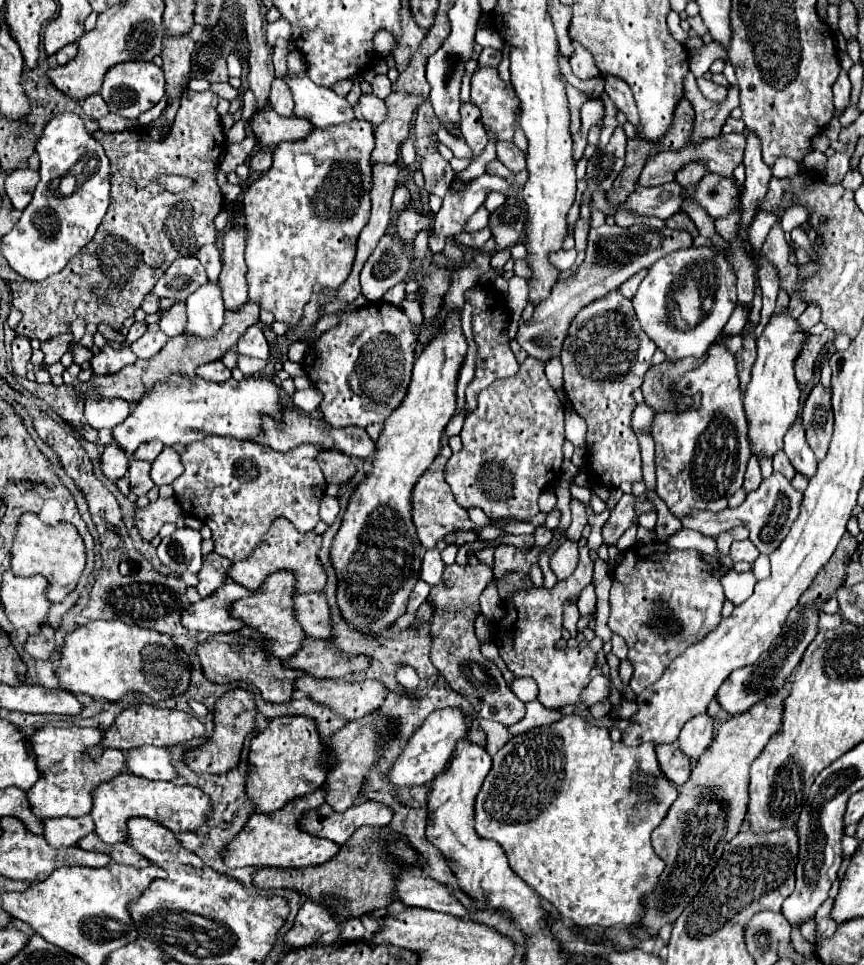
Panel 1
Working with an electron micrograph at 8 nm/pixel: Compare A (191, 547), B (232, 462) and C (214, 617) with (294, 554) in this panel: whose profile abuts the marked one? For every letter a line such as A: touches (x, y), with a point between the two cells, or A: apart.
A: apart
B: touches (266, 533)
C: touches (243, 586)

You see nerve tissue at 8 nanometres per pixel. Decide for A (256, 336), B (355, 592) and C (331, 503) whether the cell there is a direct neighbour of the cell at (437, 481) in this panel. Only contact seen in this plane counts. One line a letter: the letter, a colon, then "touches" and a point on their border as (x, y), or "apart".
A: apart
B: touches (411, 500)
C: apart

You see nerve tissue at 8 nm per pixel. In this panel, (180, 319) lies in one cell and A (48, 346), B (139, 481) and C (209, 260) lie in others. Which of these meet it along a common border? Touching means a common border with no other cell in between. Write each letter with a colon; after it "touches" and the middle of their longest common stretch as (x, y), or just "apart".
A: apart
B: apart
C: apart

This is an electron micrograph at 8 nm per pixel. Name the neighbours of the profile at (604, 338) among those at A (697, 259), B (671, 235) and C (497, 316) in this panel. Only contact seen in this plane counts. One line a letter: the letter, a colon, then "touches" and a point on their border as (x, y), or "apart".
A: touches (640, 324)
B: touches (577, 312)
C: apart

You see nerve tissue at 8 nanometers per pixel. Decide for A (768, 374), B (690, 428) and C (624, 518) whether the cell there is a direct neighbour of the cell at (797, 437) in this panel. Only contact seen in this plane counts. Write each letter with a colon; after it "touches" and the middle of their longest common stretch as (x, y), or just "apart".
A: touches (786, 432)
B: apart
C: apart

